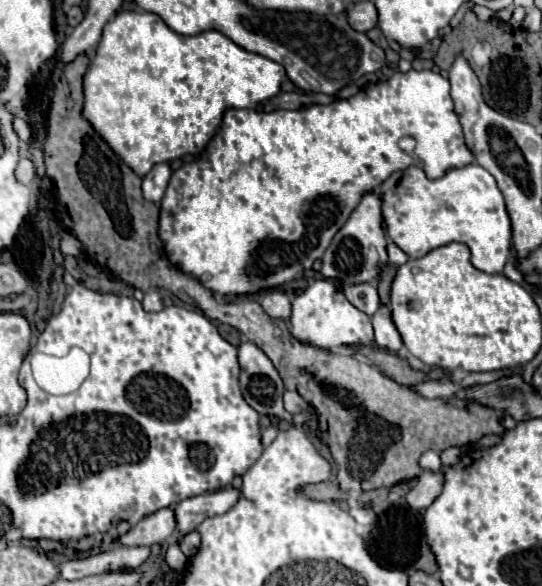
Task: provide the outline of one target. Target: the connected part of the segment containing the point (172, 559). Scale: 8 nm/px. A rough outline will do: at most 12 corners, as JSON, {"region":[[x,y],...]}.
{"region":[[177,542],[167,547],[165,561],[185,565],[186,559]]}

